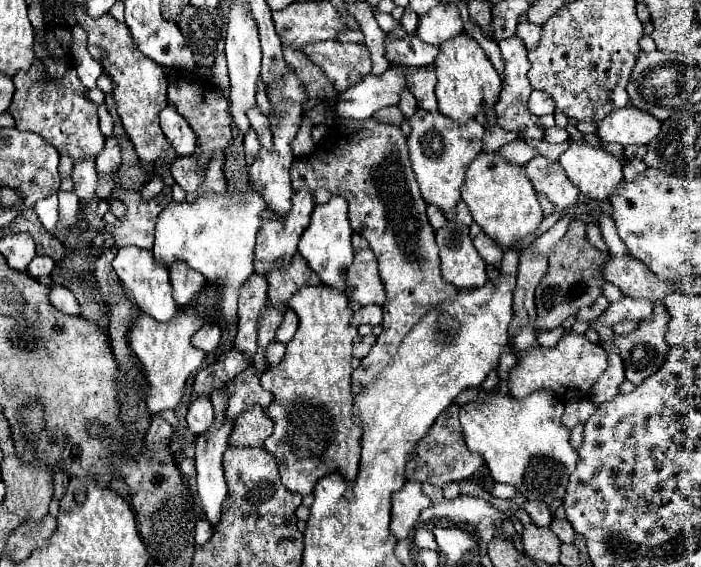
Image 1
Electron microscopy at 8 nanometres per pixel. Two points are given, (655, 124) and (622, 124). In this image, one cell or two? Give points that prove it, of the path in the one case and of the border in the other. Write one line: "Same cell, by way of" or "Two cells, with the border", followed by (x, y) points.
Same cell, by way of (638, 125)

